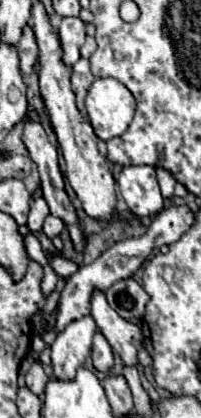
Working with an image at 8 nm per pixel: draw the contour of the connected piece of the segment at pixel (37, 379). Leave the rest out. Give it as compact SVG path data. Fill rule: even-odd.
M33 363L33 367L25 375L25 381L27 381L27 387L41 397L43 389L45 389L45 383L47 383L47 373L43 371L43 367L39 363Z

